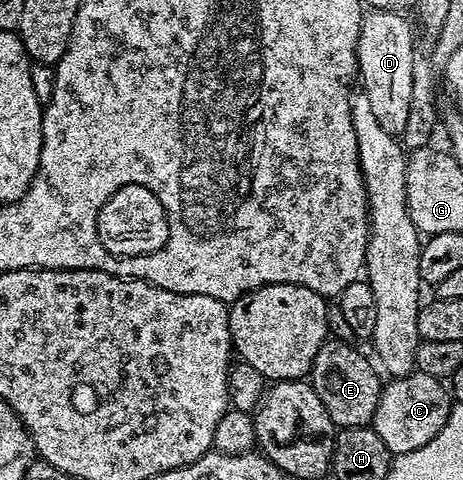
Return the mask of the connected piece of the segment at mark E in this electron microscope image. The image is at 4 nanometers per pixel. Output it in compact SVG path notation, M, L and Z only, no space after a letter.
M328 338L317 351L317 357L311 366L311 387L317 393L317 397L321 397L325 413L329 413L329 417L339 429L366 427L377 413L377 401L381 390L380 372L376 364L370 358L367 360L357 348L358 346L342 343L337 338Z

